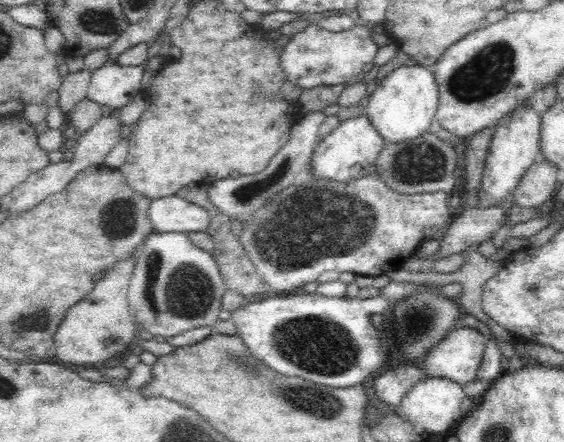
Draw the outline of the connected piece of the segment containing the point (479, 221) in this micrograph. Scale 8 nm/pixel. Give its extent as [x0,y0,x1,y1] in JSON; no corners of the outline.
[402,205,506,273]

